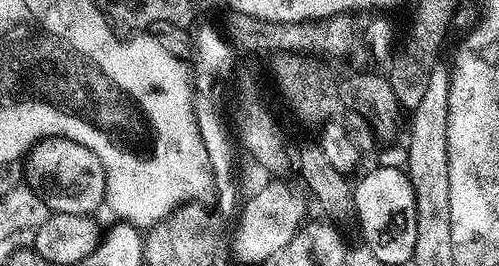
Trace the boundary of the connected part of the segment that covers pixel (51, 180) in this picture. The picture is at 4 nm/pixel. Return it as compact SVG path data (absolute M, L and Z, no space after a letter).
M44 136L29 149L23 160L23 180L48 206L50 213L93 216L96 208L105 204L105 171L99 158L95 158L87 146L79 146L79 142L71 142L66 136Z

